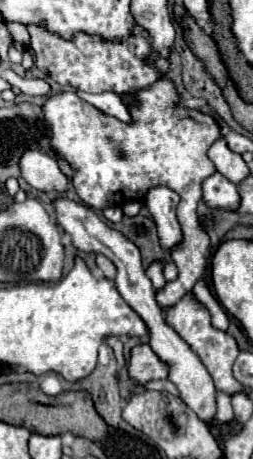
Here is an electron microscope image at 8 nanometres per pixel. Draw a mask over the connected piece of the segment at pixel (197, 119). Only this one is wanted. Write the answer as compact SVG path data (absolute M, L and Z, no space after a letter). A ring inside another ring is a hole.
M161 79L143 91L133 91L133 95L139 99L139 107L131 109L133 125L103 115L77 93L59 93L49 97L43 105L43 113L51 125L51 145L67 159L67 163L71 163L75 171L73 187L81 201L89 207L103 209L105 205L123 205L129 199L143 199L145 191L153 185L165 185L179 193L181 201L177 207L177 221L181 223L183 239L177 247L173 247L173 261L177 263L179 275L175 281L167 281L165 287L157 291L157 305L167 309L193 289L195 281L207 267L211 245L209 235L199 229L197 203L201 201L203 179L215 173L215 165L207 157L207 149L219 137L219 125L207 113L175 107L179 95L167 79ZM99 165L111 165L113 169L89 169Z

